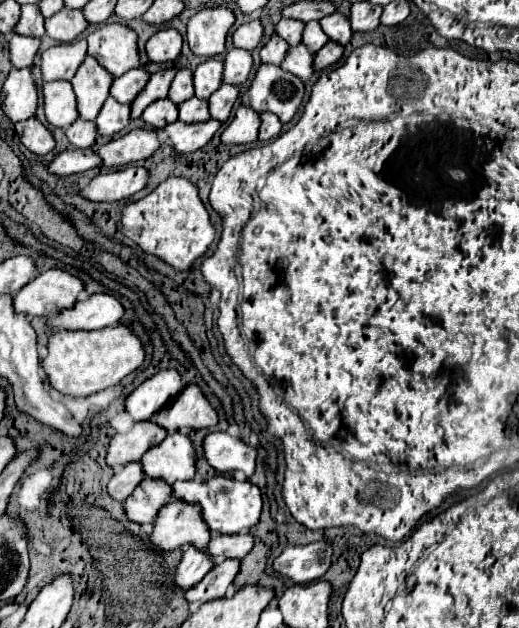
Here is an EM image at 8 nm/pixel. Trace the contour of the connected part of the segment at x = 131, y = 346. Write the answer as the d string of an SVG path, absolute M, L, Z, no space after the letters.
M124 325L98 331L58 331L48 339L48 355L40 359L50 389L62 397L88 397L118 385L142 365L144 349L140 339Z

